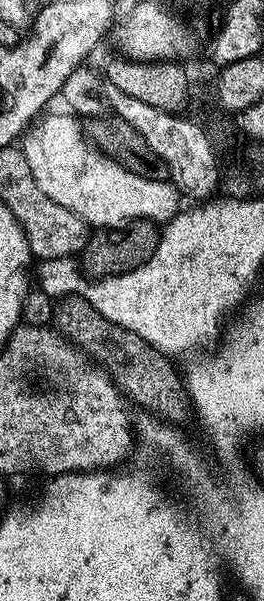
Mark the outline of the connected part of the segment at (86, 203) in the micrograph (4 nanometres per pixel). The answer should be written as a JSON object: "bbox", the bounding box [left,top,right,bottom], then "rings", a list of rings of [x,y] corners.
{"bbox":[21,112,181,230],"rings":[[[48,112],[40,116],[25,132],[21,139],[24,160],[31,169],[32,179],[47,194],[51,201],[70,209],[76,216],[95,229],[109,230],[122,227],[133,219],[147,219],[163,225],[174,218],[181,209],[181,194],[172,182],[149,181],[123,169],[113,159],[109,159],[86,140],[80,122],[69,113]]]}

